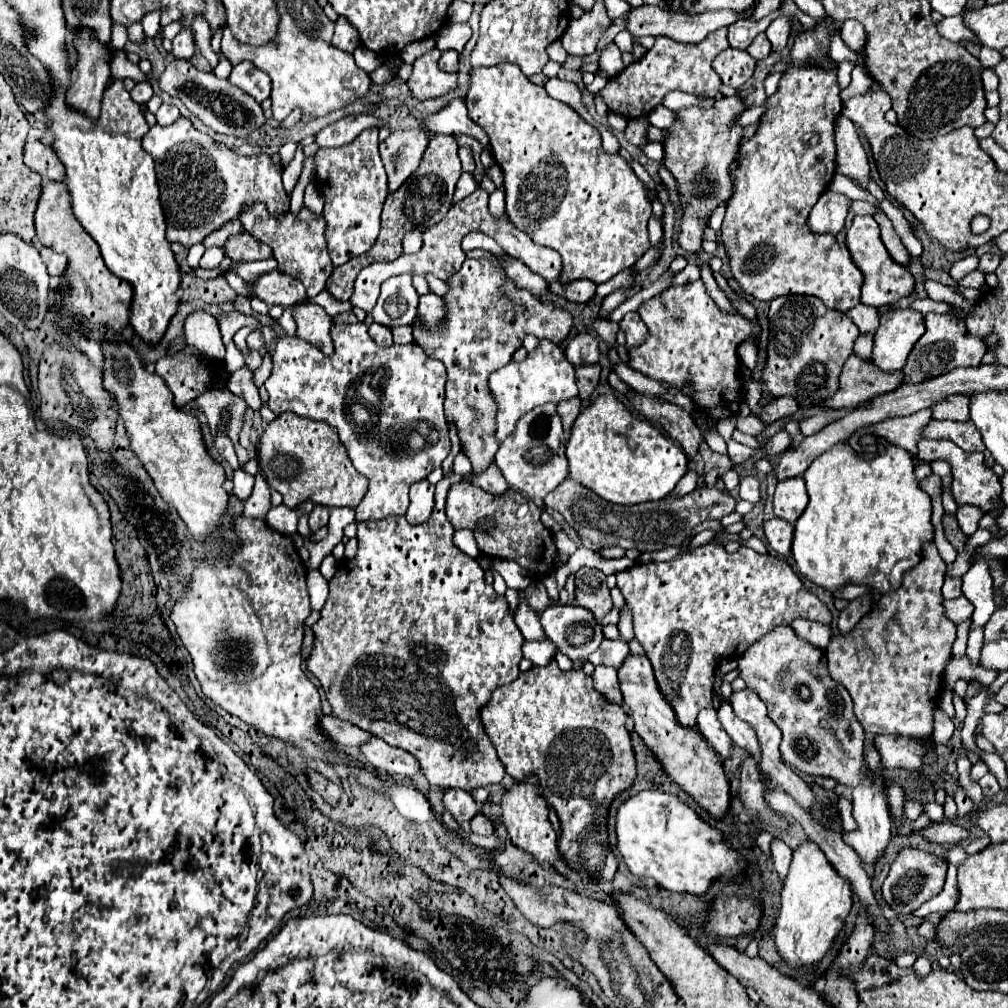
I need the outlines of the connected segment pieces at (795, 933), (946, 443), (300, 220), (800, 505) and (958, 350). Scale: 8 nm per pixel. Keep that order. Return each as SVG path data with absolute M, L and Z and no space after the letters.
M802 842L792 854L792 864L782 886L782 906L776 918L774 936L780 956L794 968L812 966L820 962L830 950L836 934L842 930L850 908L850 882L834 870L834 866L828 862L816 842Z
M920 440L918 442L918 452L920 458L926 460L936 460L942 458L952 466L953 481L951 491L956 500L956 504L972 504L978 506L984 514L994 514L996 510L1004 510L1004 502L1000 498L1002 494L1002 486L1000 486L1000 478L994 474L992 468L988 468L984 464L984 456L982 452L964 452L962 448L958 448L954 442L950 440Z
M262 202L248 204L240 212L240 218L238 218L240 224L256 240L270 246L272 256L278 262L278 270L288 274L288 276L300 278L300 282L306 286L308 298L314 298L316 294L320 294L324 290L324 282L328 280L328 274L332 272L332 262L330 262L328 248L326 248L326 238L324 238L324 232L326 232L324 216L316 216L308 208L300 208L298 214L292 214L288 210L284 214L274 216L274 214L270 214L266 210L260 210L260 204Z
M802 478L778 482L774 492L774 514L786 522L796 522L808 504L808 494Z
M930 312L926 316L926 332L916 342L914 350L908 356L906 366L902 368L902 372L906 374L904 382L916 384L916 382L922 382L924 378L932 378L936 374L946 374L948 370L954 370L954 368L960 368L960 366L980 366L984 354L986 354L984 340L968 334L966 324L960 318Z

